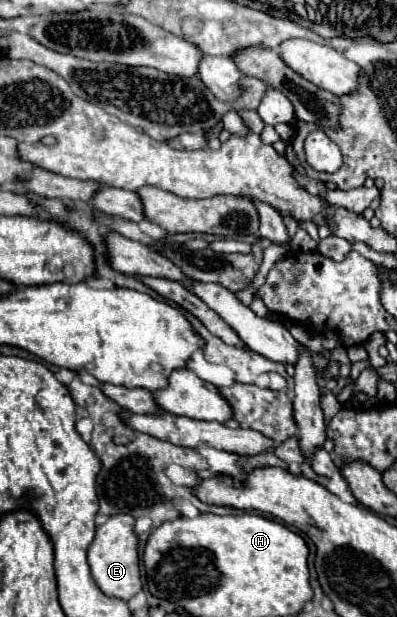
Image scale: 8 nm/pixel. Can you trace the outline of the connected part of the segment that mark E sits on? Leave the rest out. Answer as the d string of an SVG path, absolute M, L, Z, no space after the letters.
M114 514L102 526L96 528L96 538L88 548L88 564L92 568L92 576L100 590L108 596L116 596L120 600L130 600L134 594L142 590L140 576L140 554L138 554L138 536L134 532L136 518L130 514Z

